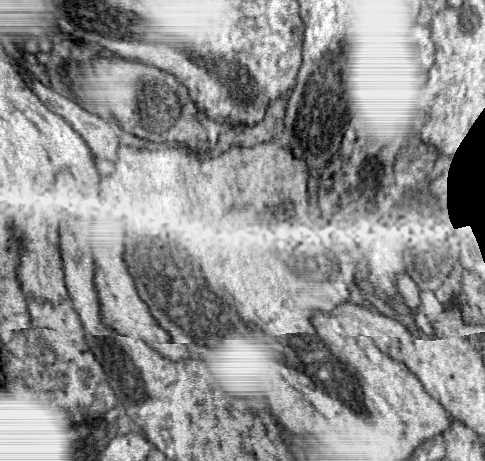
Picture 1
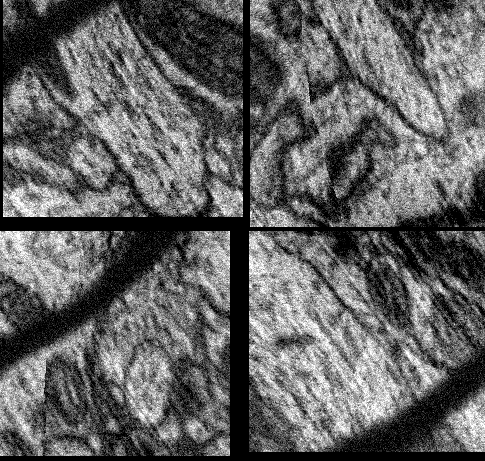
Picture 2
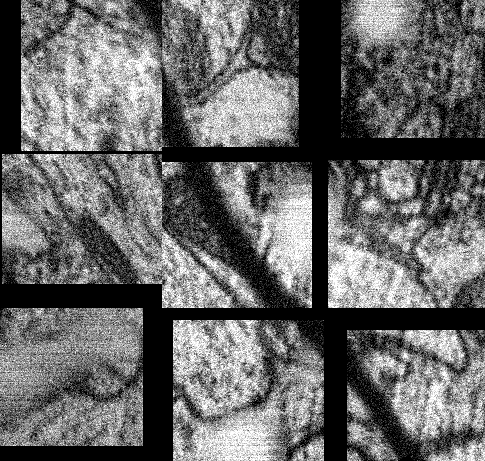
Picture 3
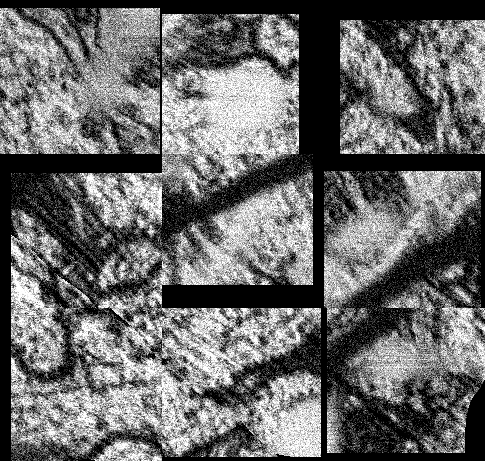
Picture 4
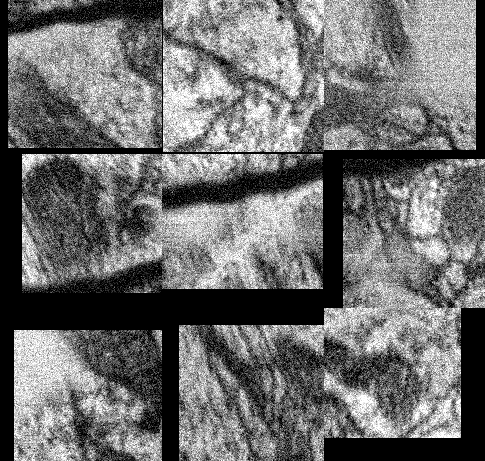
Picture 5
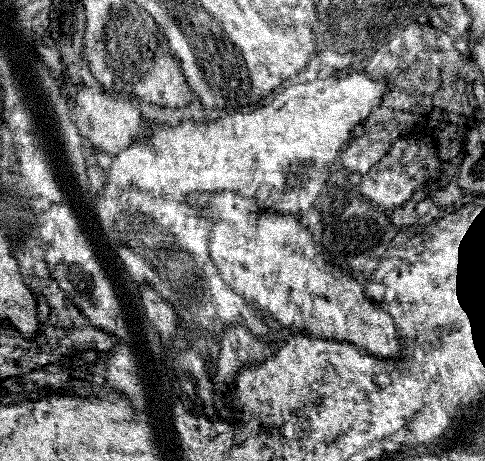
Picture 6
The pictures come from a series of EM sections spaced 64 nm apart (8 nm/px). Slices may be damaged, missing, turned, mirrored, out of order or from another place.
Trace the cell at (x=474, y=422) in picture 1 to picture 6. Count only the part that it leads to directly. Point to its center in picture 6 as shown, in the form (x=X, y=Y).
(x=265, y=259)

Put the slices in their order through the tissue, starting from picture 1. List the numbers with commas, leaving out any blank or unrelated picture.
1, 5, 3, 2, 6, 4

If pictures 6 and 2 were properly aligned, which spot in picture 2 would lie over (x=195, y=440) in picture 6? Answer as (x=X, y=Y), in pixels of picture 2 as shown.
(x=220, y=198)

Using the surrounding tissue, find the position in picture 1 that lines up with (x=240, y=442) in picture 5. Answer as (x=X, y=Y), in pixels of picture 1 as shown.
(x=7, y=71)

